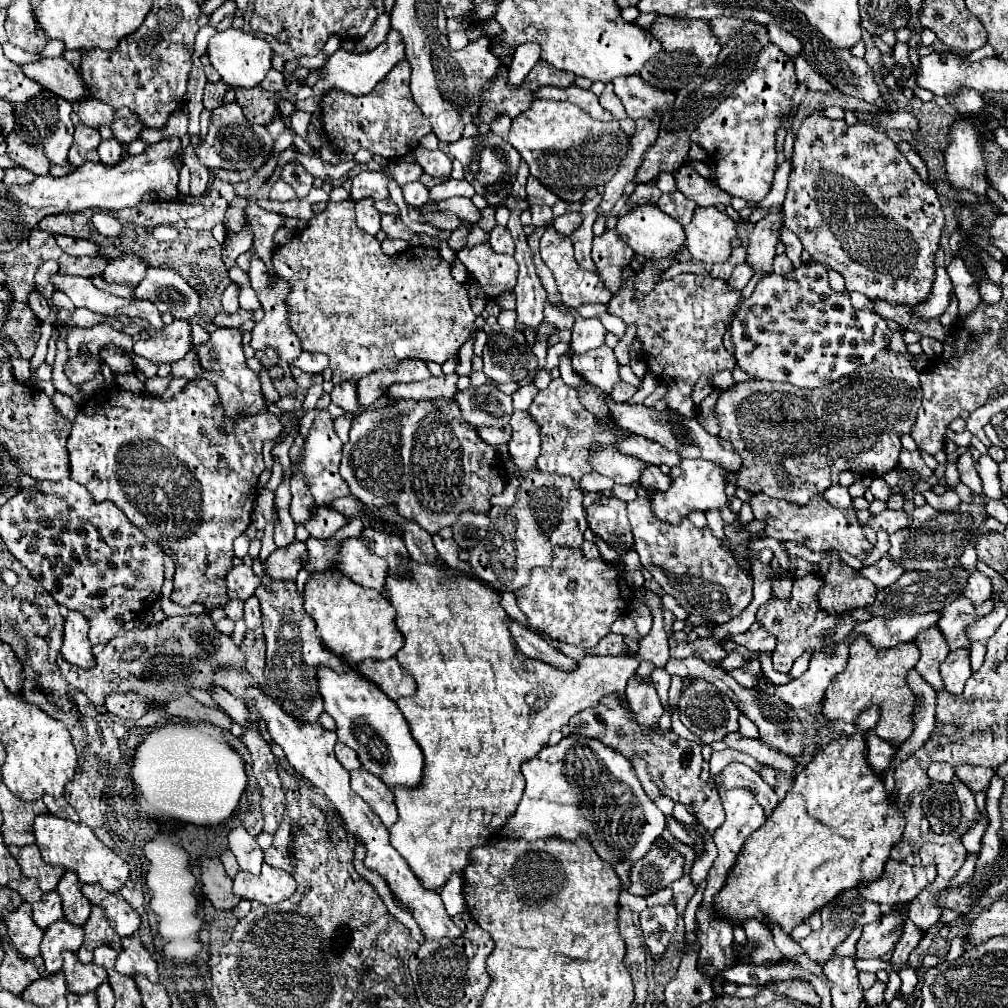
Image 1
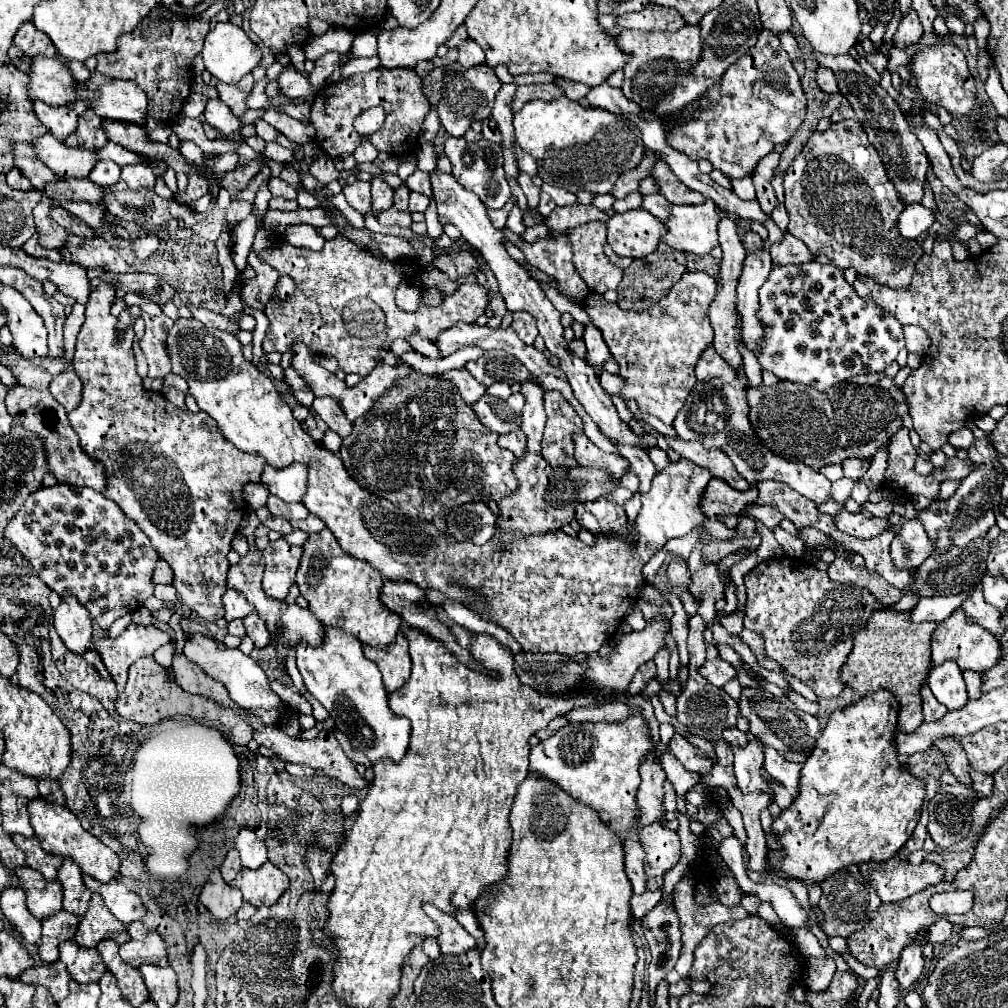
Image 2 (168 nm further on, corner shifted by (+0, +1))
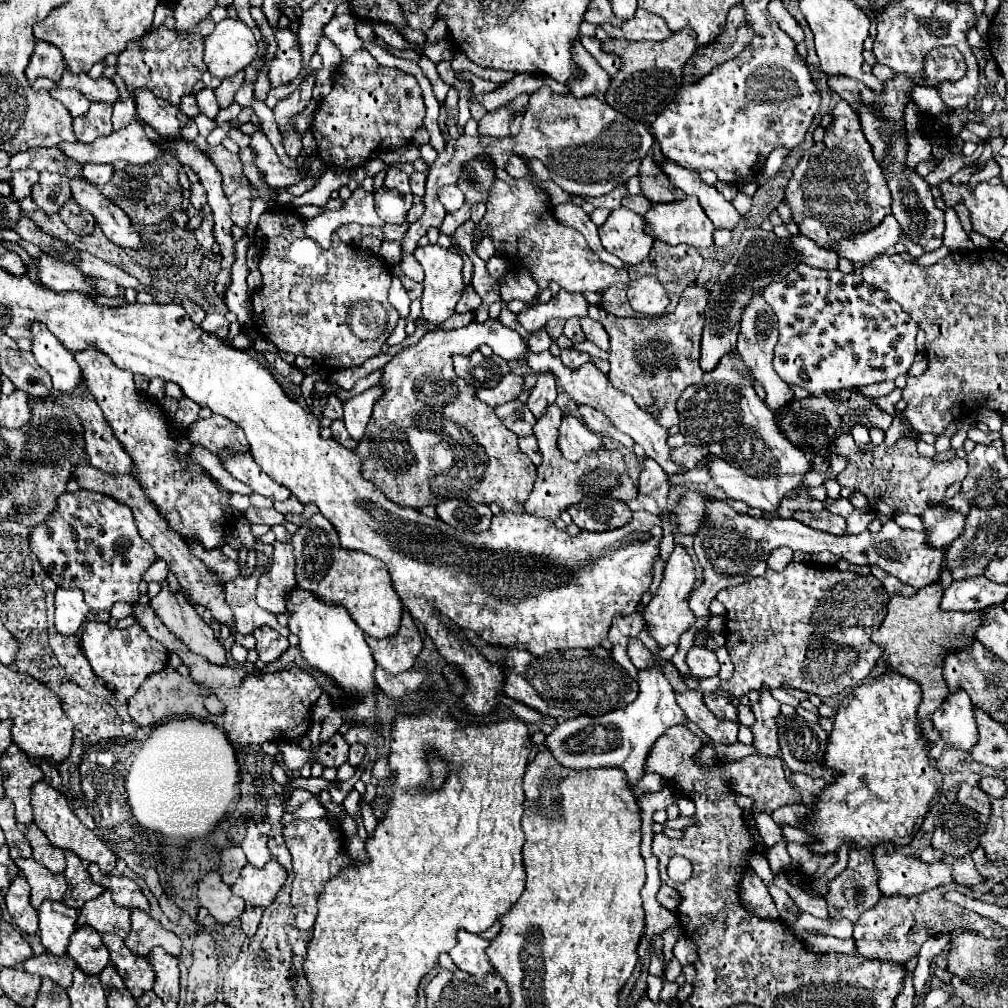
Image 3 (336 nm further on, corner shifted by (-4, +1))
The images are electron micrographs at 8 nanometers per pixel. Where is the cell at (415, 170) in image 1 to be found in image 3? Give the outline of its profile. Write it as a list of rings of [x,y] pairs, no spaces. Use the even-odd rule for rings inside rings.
[[[377,189],[375,191],[377,213],[386,224],[403,224],[413,204],[413,194],[403,194],[395,189]]]

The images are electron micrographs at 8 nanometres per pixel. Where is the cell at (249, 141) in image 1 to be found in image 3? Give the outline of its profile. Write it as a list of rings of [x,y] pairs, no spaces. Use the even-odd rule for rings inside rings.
[[[201,89],[199,93],[195,93],[195,101],[199,105],[199,111],[211,119],[215,119],[217,111],[219,111],[219,105],[215,101],[215,95],[211,89]]]

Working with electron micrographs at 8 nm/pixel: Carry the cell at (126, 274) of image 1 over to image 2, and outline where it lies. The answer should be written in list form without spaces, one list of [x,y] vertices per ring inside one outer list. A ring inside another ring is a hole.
[[[101,283],[89,295],[85,323],[77,335],[73,359],[75,373],[83,381],[83,401],[75,411],[69,413],[69,421],[79,437],[81,449],[105,467],[105,497],[113,499],[123,513],[139,525],[139,529],[151,539],[159,557],[173,569],[173,587],[179,601],[191,607],[201,619],[219,621],[225,615],[221,597],[227,591],[227,553],[231,551],[231,541],[247,513],[243,485],[249,481],[259,481],[265,461],[263,457],[255,457],[255,453],[235,449],[231,441],[219,433],[215,419],[211,419],[207,413],[179,409],[161,393],[147,391],[143,387],[131,349],[135,333],[133,329],[127,329],[127,337],[119,341],[119,333],[115,333],[117,317],[109,313],[115,301],[115,291],[117,283]]]

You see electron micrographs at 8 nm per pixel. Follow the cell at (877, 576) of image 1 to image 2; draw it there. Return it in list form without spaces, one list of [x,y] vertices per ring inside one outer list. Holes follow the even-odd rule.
[[[917,519],[905,521],[891,541],[891,561],[895,569],[917,569],[933,553],[933,543]]]

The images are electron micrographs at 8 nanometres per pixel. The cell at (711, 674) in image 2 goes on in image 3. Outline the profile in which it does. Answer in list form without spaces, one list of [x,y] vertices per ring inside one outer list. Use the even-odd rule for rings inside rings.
[[[691,647],[685,657],[685,663],[689,665],[689,671],[697,677],[713,677],[719,673],[721,667],[715,653],[705,647]]]

